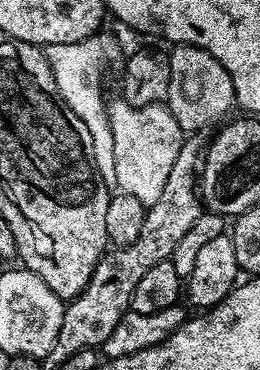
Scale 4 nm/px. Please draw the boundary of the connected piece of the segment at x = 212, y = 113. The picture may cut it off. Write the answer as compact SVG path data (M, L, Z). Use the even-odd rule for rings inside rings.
M173 45L168 59L172 79L166 105L178 120L180 129L185 132L200 132L196 130L204 130L212 125L215 127L221 121L219 118L228 109L233 109L236 100L234 84L226 68L222 68L222 64L214 60L209 50L203 50L200 46Z

